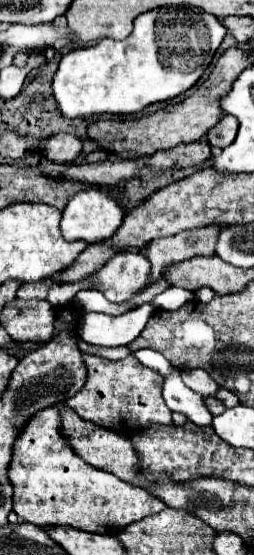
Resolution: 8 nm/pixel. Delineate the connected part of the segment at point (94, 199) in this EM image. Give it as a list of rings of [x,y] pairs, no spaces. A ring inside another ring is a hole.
[[[90,188],[90,190],[80,190],[78,194],[74,194],[66,208],[64,208],[64,216],[60,222],[62,234],[66,240],[86,240],[88,244],[92,242],[100,242],[110,238],[124,220],[126,210],[122,208],[122,204],[118,202],[118,198],[114,198],[110,188]]]

